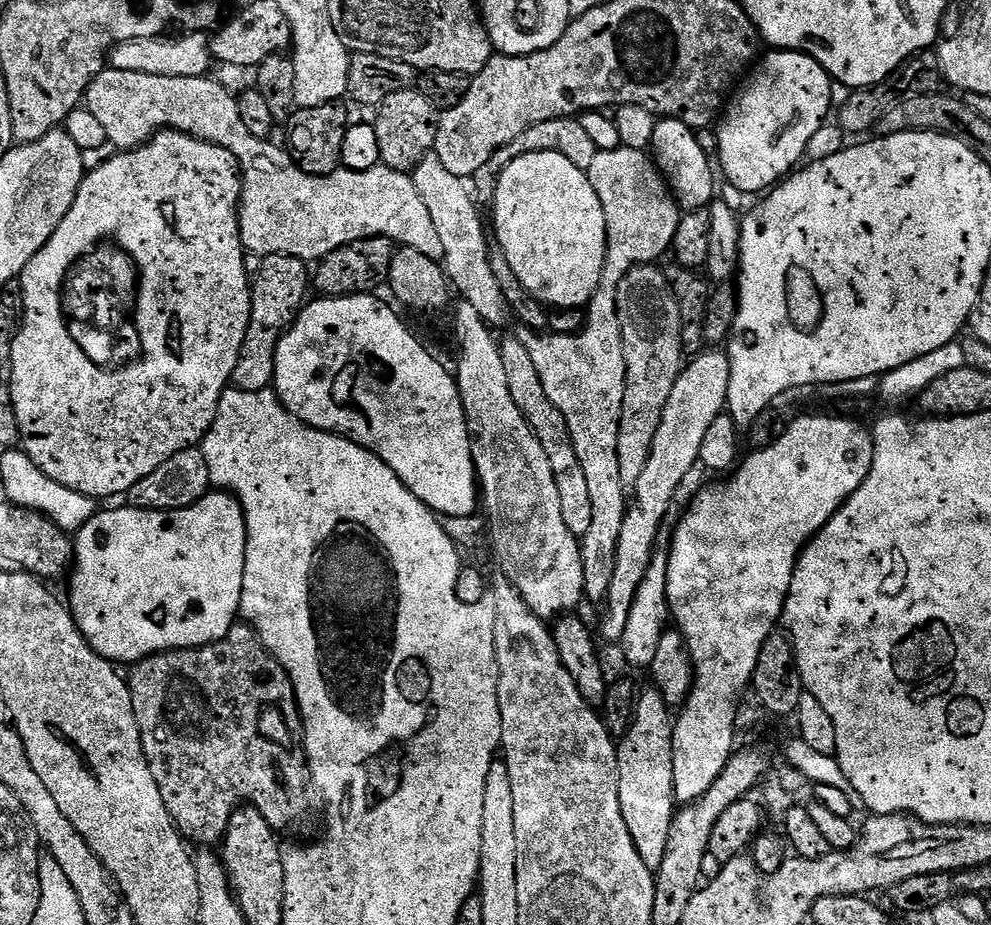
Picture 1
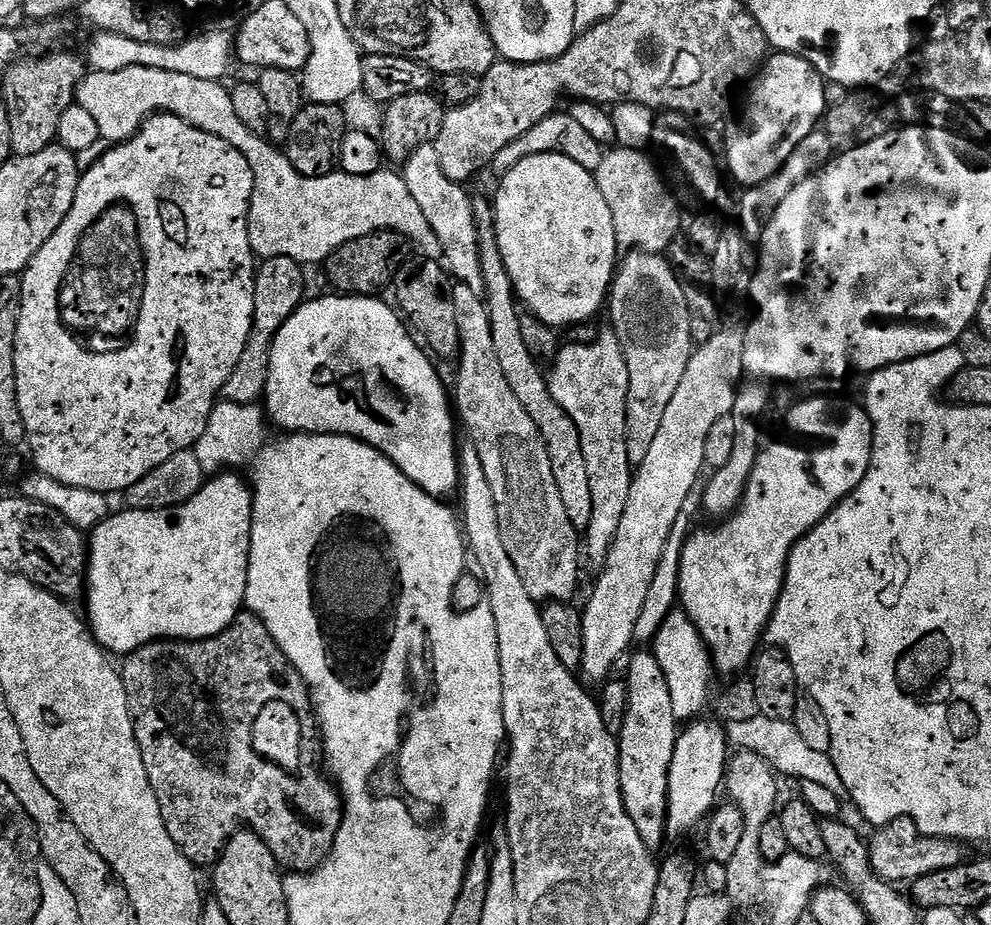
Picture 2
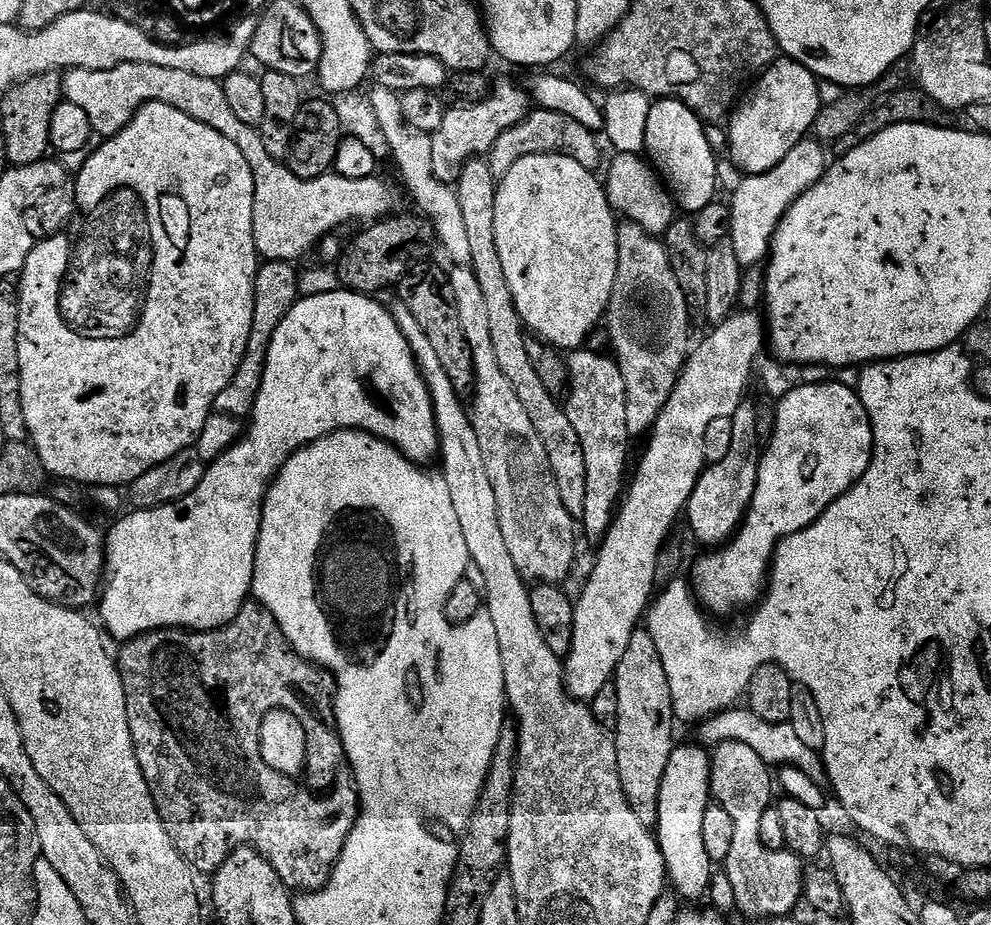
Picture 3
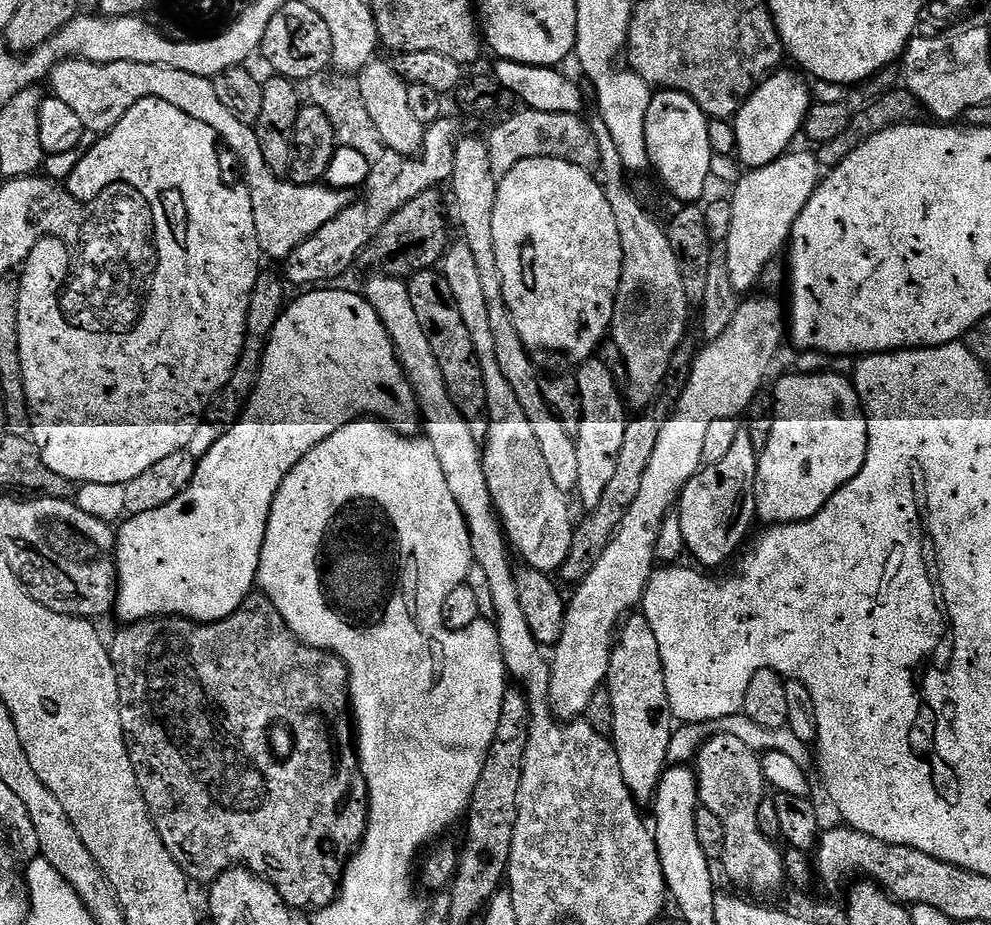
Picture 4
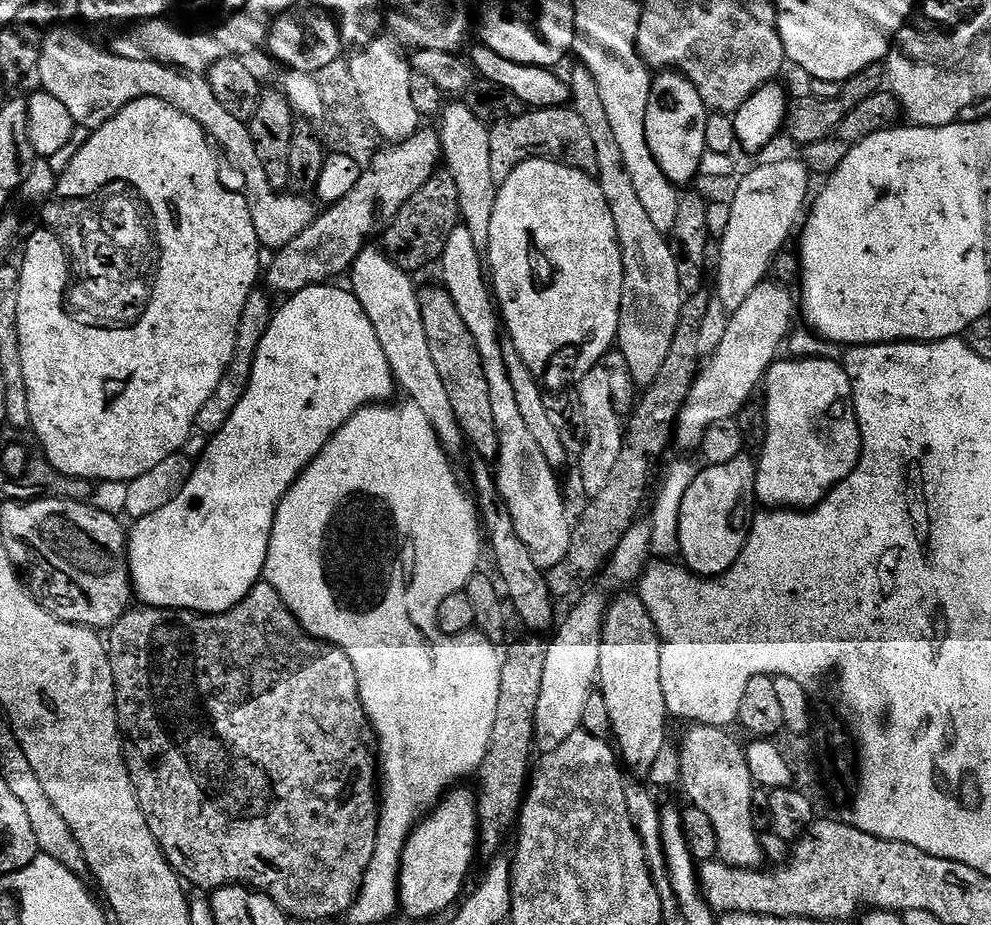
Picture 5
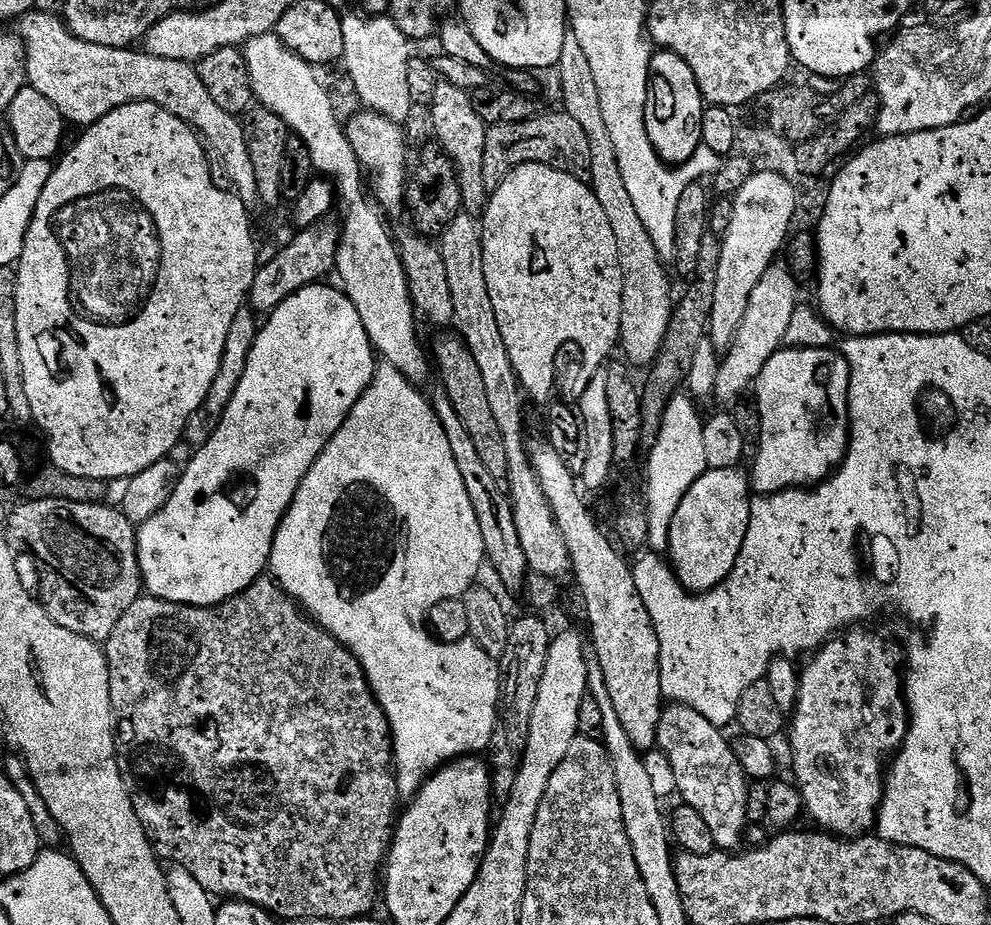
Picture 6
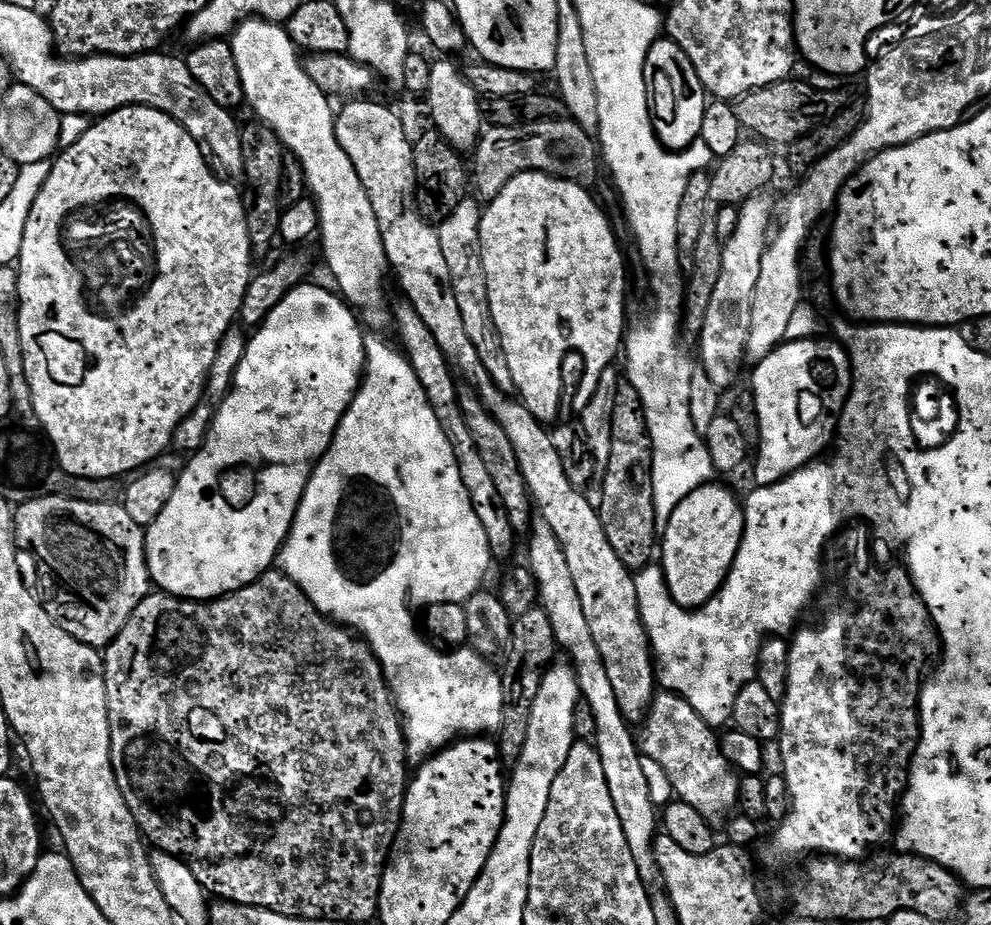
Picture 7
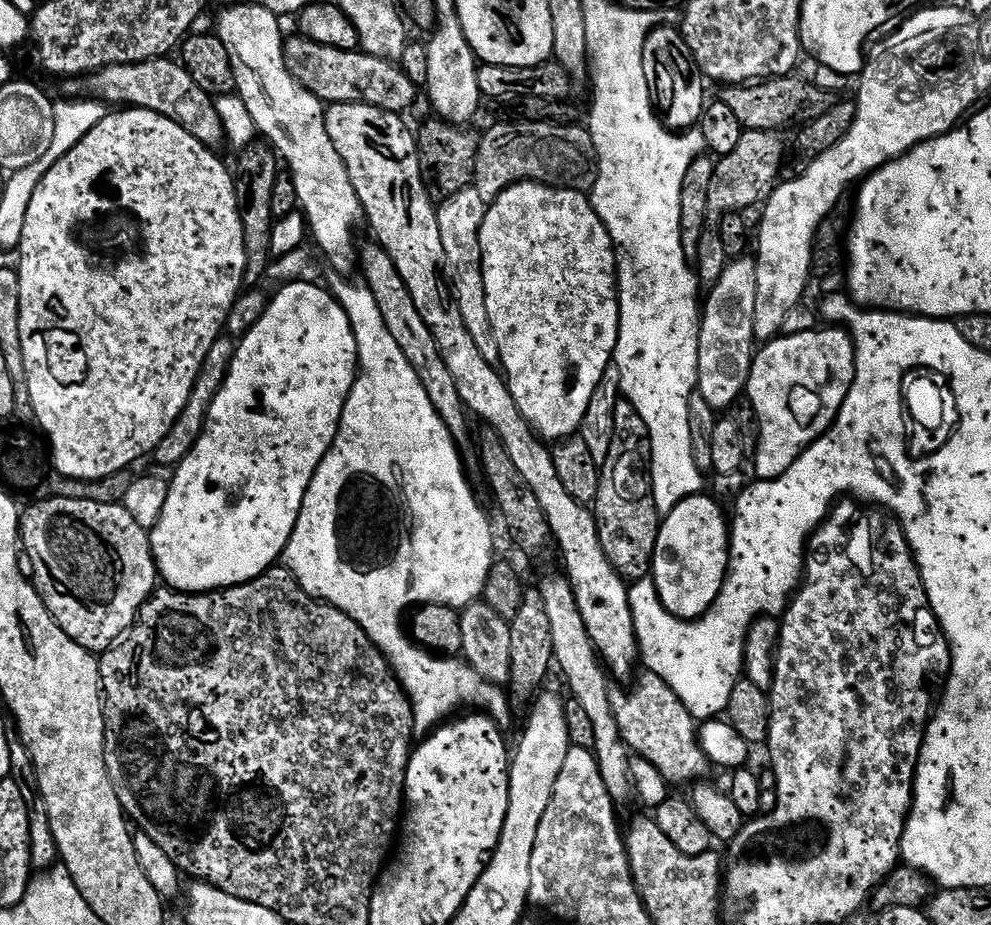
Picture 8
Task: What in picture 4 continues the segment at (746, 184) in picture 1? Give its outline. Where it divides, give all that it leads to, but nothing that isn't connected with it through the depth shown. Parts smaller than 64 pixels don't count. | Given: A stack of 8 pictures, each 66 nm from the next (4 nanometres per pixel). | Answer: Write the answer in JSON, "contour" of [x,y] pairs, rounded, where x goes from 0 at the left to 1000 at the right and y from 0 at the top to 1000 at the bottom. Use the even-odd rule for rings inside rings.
{"contour":[[[784,76],[772,82],[767,92],[748,112],[746,121],[741,126],[742,168],[752,183],[773,179],[796,163],[802,157],[799,155],[802,154],[803,146],[808,146],[815,119],[821,111],[816,88],[806,77],[791,77]]]}

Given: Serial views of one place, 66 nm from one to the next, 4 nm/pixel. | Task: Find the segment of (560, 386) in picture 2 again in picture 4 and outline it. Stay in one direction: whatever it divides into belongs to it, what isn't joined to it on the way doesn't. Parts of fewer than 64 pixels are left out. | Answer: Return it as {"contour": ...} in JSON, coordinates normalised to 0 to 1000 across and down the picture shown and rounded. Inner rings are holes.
{"contour":[[[602,387],[594,388],[580,403],[585,423],[585,444],[589,455],[585,458],[585,467],[581,471],[583,482],[583,525],[581,532],[596,551],[607,543],[607,534],[612,525],[620,518],[620,507],[624,505],[624,491],[628,486],[628,474],[632,469],[634,454],[630,450],[632,432],[628,427],[627,416],[619,409],[618,402]]]}

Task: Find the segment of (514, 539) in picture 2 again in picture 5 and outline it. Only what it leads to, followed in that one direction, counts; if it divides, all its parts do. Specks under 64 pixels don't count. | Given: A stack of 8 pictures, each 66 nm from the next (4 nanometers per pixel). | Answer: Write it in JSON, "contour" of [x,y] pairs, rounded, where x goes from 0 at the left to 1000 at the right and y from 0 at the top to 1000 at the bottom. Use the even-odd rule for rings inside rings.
{"contour":[[[462,244],[458,253],[450,257],[450,270],[444,276],[442,290],[448,293],[447,311],[454,322],[458,322],[458,331],[462,331],[466,348],[470,348],[470,357],[478,361],[480,377],[486,387],[486,400],[490,400],[494,440],[505,479],[505,493],[498,498],[501,524],[507,538],[511,538],[515,560],[519,560],[519,573],[523,573],[523,582],[527,582],[531,595],[535,595],[535,603],[539,603],[544,614],[558,614],[571,603],[575,595],[579,566],[573,563],[573,549],[569,546],[565,523],[561,520],[562,507],[551,499],[551,491],[547,491],[543,478],[539,478],[539,469],[535,469],[524,443],[515,404],[511,404],[511,391],[507,387],[507,347],[498,317],[490,302],[489,278],[486,270],[478,266],[474,249]]]}

